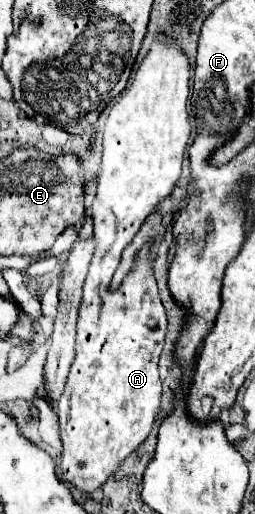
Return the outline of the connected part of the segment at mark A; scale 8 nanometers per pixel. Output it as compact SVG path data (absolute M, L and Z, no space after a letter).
M160 35L150 53L146 55L146 59L142 61L142 65L136 69L134 77L132 77L132 85L118 97L116 105L112 105L110 109L110 115L108 115L108 121L106 121L106 127L104 127L104 151L102 151L102 171L98 175L98 195L94 199L94 205L92 205L92 219L94 219L94 241L96 241L96 249L94 249L94 255L92 255L92 263L90 263L90 269L88 269L88 277L84 281L84 297L82 297L82 305L80 305L80 313L78 313L78 337L76 337L76 359L72 363L72 369L70 369L70 375L68 375L68 381L66 381L66 387L64 387L64 393L60 395L58 403L56 403L56 411L58 411L58 417L60 417L60 437L62 437L62 445L64 445L64 453L62 453L62 461L58 465L60 469L60 479L62 481L68 481L72 483L74 487L78 487L80 491L86 491L88 495L96 489L96 487L102 487L104 481L108 479L108 475L148 437L152 425L154 425L154 417L160 409L160 393L162 393L162 387L160 387L160 379L158 379L158 359L160 359L160 353L162 353L162 347L164 347L164 335L166 335L166 311L162 307L162 301L160 301L160 295L158 295L158 289L156 289L156 279L154 279L154 269L152 269L152 261L150 261L150 245L146 243L138 255L136 255L136 265L132 269L132 273L126 275L126 279L120 283L120 287L116 291L110 289L110 281L112 281L112 275L120 263L120 257L122 257L122 251L126 249L126 245L134 239L134 235L140 231L140 227L144 225L144 221L148 219L148 215L156 213L158 211L158 205L170 197L172 189L176 187L178 183L178 177L180 177L180 171L182 171L182 161L184 161L184 151L190 143L190 121L188 121L188 111L186 111L186 105L188 105L188 95L190 95L190 69L188 69L188 59L184 57L184 53L172 43L168 45L166 39Z

